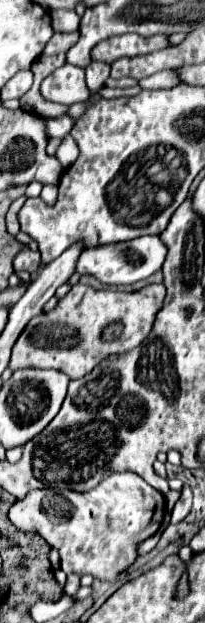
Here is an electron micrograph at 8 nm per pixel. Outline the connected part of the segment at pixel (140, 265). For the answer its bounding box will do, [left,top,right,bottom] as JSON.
[75,237,167,285]

